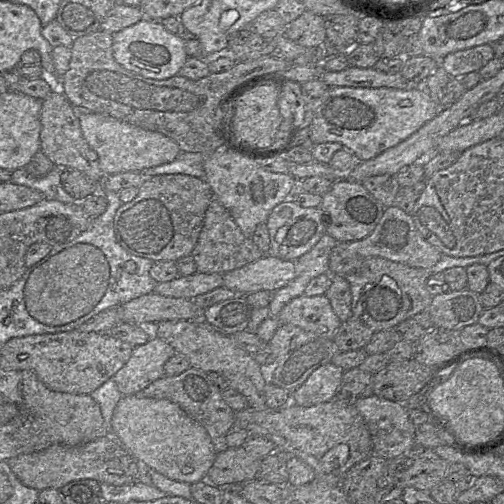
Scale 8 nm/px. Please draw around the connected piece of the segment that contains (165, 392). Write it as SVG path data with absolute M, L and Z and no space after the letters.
M190 367L177 376L163 376L134 396L168 400L177 404L189 417L205 428L216 453L228 449L226 435L234 426L235 412L225 403L222 398L222 391L210 380L205 372Z

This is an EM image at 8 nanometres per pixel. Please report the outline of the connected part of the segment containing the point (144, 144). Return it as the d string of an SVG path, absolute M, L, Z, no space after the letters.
M73 106L73 110L78 116L85 140L98 155L104 178L112 174L137 172L172 162L181 152L173 139L160 132L146 130L106 114L94 113L85 107Z

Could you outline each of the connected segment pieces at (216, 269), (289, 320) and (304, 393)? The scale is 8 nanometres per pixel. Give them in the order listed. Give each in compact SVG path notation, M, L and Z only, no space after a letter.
M212 199L206 210L204 225L191 256L198 272L224 274L256 261L263 256L263 253L251 237L242 233L229 211L217 199Z
M303 294L293 298L277 319L280 324L292 324L331 340L342 324L326 295L308 297Z
M332 363L320 366L303 384L290 393L290 403L310 407L333 400L343 374L344 370Z

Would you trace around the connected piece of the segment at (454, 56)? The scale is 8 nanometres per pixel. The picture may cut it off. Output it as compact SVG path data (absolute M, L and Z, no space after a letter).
M487 43L449 53L439 62L451 78L460 78L469 72L479 71L493 57L493 48Z

